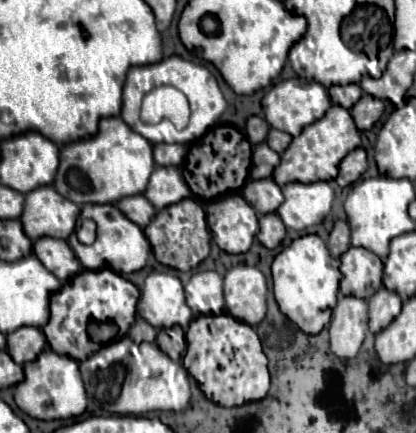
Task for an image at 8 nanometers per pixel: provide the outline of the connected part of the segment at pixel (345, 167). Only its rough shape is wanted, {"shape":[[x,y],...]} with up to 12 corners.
{"shape":[[364,147],[350,151],[336,183],[346,187],[368,169]]}

